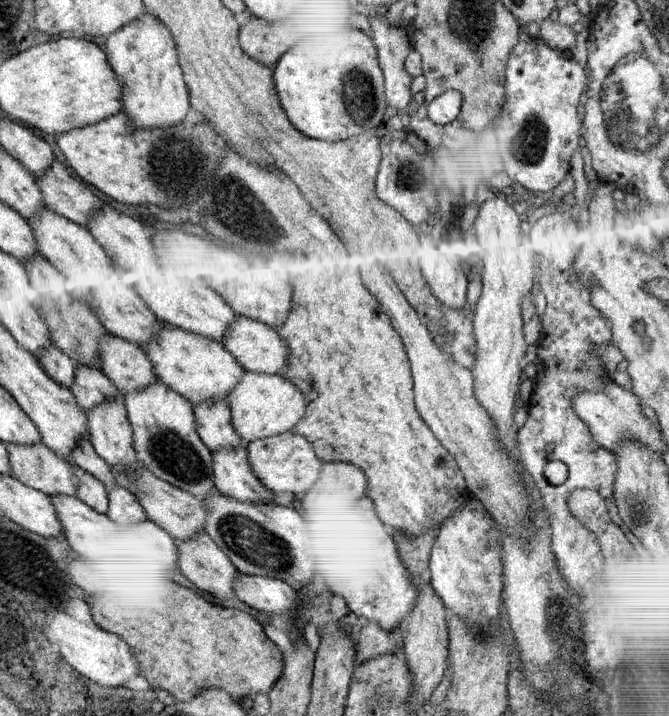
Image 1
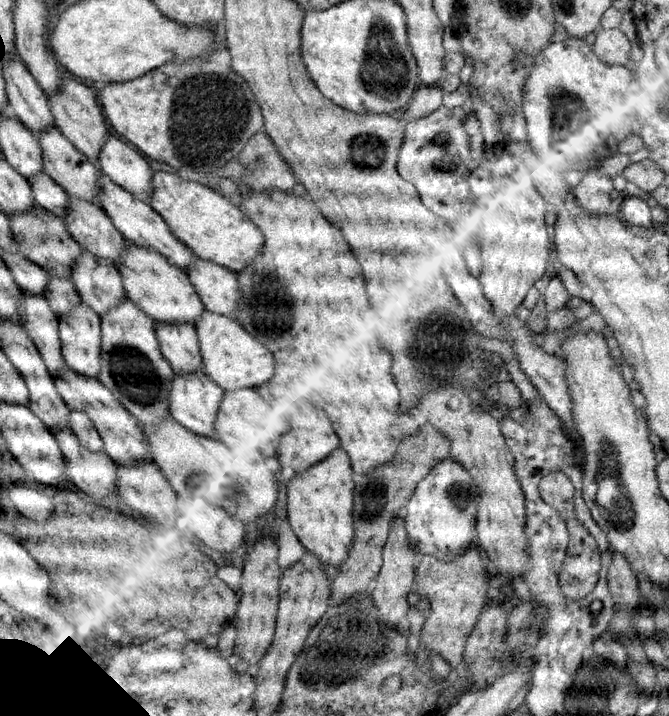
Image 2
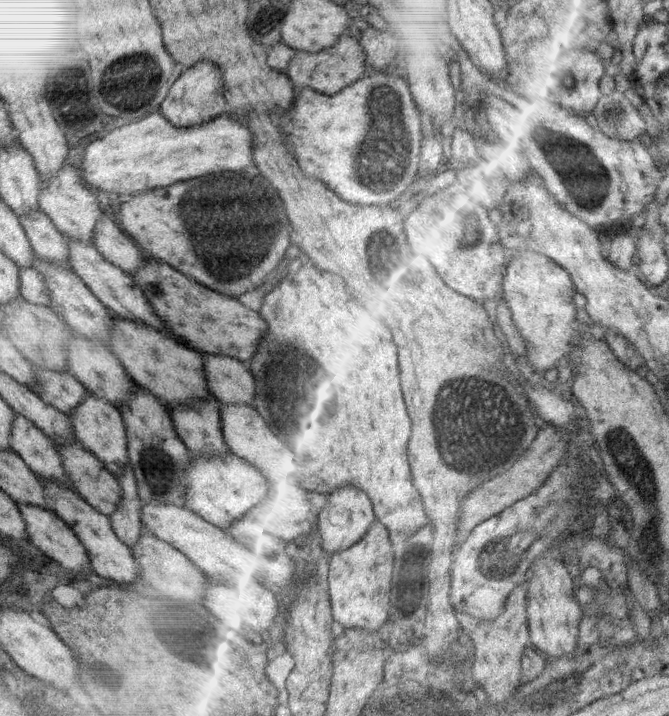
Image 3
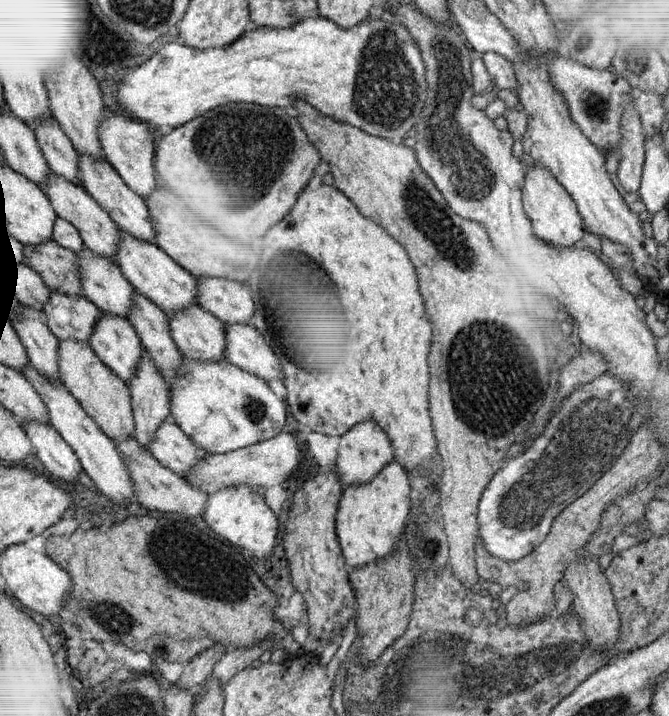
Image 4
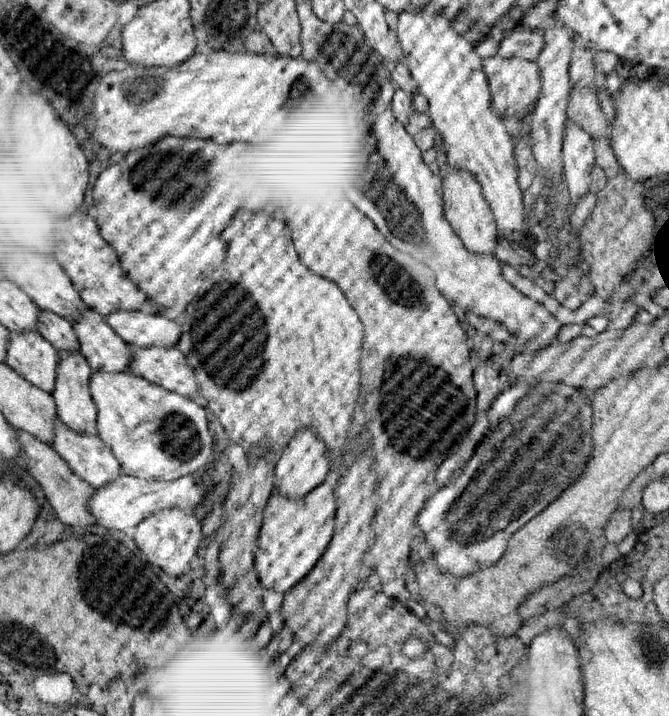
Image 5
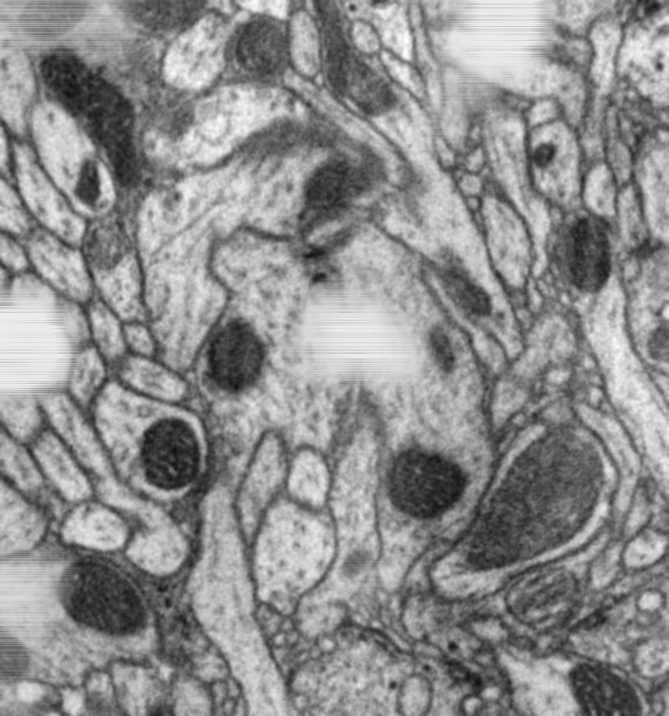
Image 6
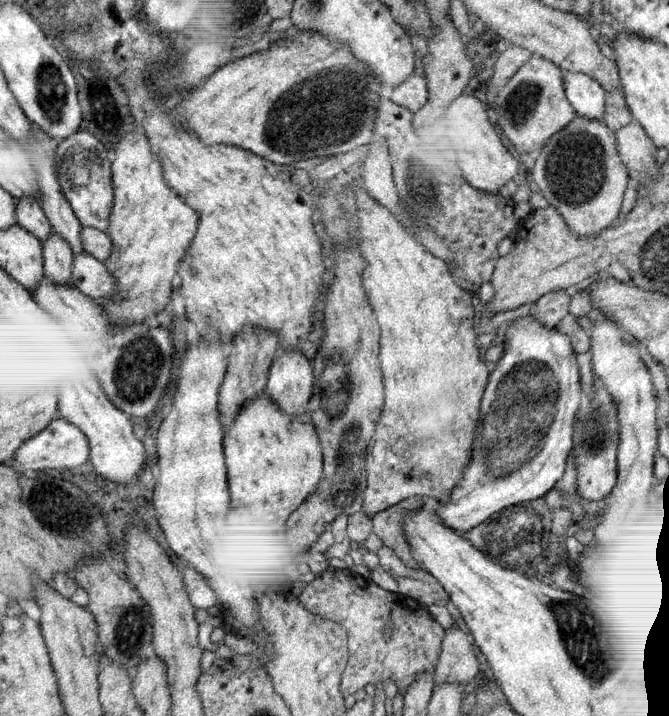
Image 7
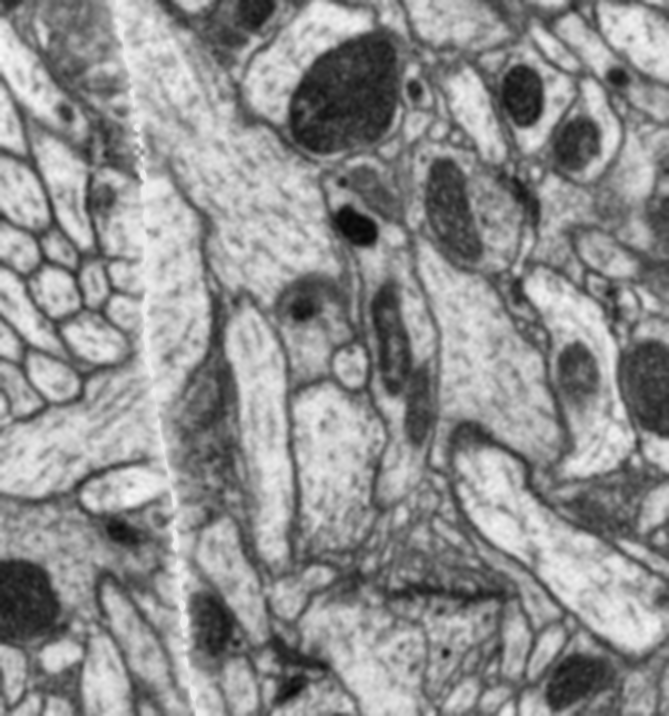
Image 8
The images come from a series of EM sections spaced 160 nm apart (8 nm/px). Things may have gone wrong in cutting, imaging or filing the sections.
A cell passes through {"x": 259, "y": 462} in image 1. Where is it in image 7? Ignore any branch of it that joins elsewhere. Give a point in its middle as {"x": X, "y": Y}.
{"x": 61, "y": 447}

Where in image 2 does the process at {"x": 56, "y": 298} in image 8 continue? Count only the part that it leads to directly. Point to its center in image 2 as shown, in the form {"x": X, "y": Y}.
{"x": 81, "y": 332}

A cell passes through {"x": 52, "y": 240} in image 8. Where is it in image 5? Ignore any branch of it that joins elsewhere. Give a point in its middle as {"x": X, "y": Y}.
{"x": 54, "y": 327}

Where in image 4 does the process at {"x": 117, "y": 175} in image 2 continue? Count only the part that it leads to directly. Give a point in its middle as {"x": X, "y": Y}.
{"x": 128, "y": 145}

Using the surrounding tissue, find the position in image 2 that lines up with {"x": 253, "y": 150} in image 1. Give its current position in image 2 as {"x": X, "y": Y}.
{"x": 278, "y": 108}

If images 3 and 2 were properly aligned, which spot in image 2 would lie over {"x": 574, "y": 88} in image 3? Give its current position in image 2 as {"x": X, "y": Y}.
{"x": 572, "y": 25}

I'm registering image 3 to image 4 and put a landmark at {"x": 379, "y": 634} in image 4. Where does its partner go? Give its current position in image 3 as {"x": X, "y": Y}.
{"x": 360, "y": 681}

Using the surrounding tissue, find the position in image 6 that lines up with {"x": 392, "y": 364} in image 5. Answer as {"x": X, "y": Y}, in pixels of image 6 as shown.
{"x": 395, "y": 423}

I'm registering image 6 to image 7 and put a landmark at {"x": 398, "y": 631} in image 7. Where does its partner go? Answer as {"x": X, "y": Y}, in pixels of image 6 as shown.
{"x": 423, "y": 694}

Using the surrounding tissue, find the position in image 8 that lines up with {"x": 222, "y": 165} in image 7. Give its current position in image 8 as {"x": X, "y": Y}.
{"x": 247, "y": 167}

